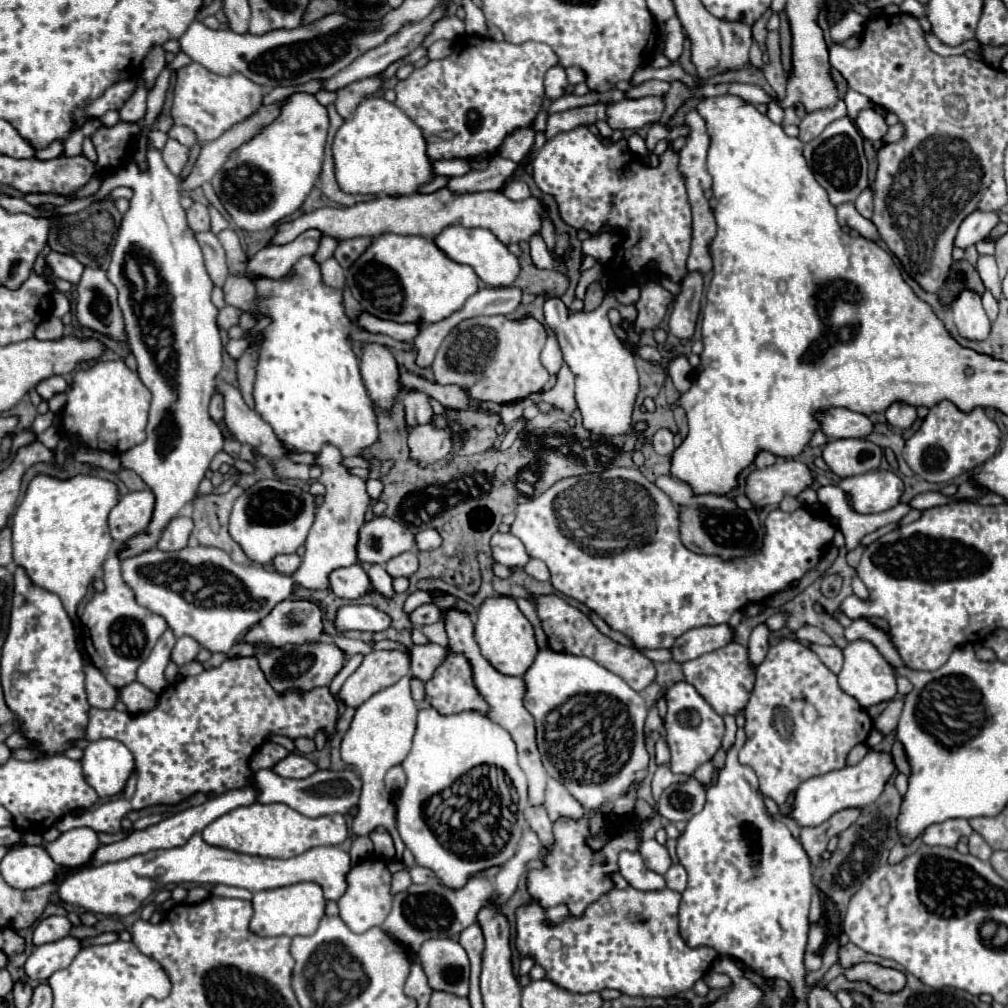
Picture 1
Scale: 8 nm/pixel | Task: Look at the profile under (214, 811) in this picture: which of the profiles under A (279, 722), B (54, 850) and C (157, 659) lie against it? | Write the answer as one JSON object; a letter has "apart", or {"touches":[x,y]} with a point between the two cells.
{"A":{"touches":[232,789]},"B":{"touches":[95,852]},"C":"apart"}

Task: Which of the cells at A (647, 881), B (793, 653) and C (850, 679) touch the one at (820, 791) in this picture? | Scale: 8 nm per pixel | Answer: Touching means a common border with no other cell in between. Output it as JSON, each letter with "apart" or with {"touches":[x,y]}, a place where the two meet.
{"A":"apart","B":{"touches":[819,775]},"C":"apart"}

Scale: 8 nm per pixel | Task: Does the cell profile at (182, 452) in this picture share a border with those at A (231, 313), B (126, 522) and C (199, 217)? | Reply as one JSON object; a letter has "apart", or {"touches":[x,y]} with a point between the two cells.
{"A":{"touches":[215,321]},"B":{"touches":[151,516]},"C":{"touches":[187,223]}}

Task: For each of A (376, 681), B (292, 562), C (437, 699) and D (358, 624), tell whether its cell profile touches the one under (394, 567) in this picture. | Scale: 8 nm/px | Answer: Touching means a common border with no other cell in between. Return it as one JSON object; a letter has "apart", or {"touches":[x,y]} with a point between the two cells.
{"A":"apart","B":"apart","C":"apart","D":"apart"}

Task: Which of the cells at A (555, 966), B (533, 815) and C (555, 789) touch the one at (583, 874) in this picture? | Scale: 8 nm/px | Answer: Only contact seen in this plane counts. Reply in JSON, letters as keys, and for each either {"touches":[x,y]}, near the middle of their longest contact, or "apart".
{"A":{"touches":[566,905]},"B":{"touches":[553,840]},"C":{"touches":[568,818]}}

